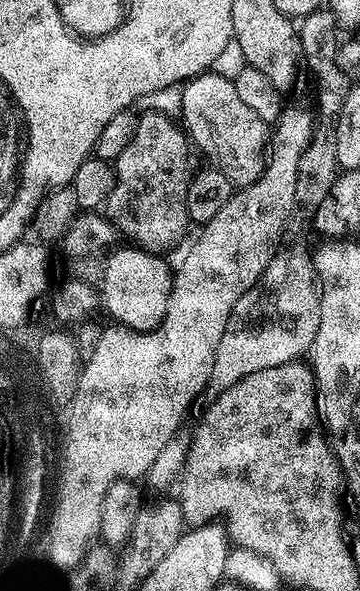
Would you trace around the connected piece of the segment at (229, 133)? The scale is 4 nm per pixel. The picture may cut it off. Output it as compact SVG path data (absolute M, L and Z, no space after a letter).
M208 71L186 82L182 90L182 109L179 117L192 144L199 147L200 151L209 159L208 164L221 171L232 183L232 186L242 187L255 182L263 173L266 165L269 127L266 121L257 115L257 111L252 110L242 102L234 80Z

